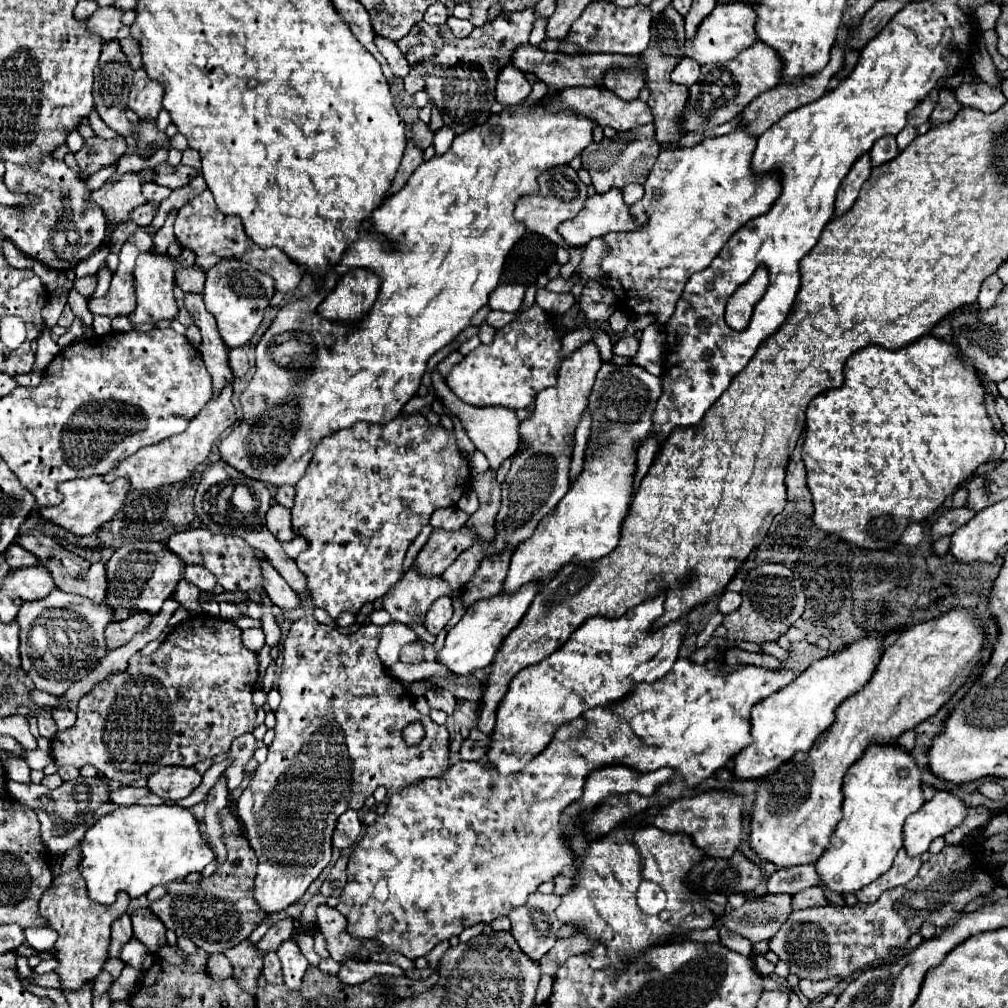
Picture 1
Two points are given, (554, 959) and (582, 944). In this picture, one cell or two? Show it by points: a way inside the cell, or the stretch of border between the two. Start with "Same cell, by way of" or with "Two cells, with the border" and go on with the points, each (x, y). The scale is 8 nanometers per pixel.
Same cell, by way of (564, 944)

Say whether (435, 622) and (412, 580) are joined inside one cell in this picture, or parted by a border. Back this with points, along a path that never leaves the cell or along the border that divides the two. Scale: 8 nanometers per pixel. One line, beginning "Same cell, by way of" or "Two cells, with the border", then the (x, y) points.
Two cells, with the border (423, 623), (425, 623), (426, 614), (428, 613), (430, 606), (436, 600), (438, 600), (438, 598), (450, 597)

